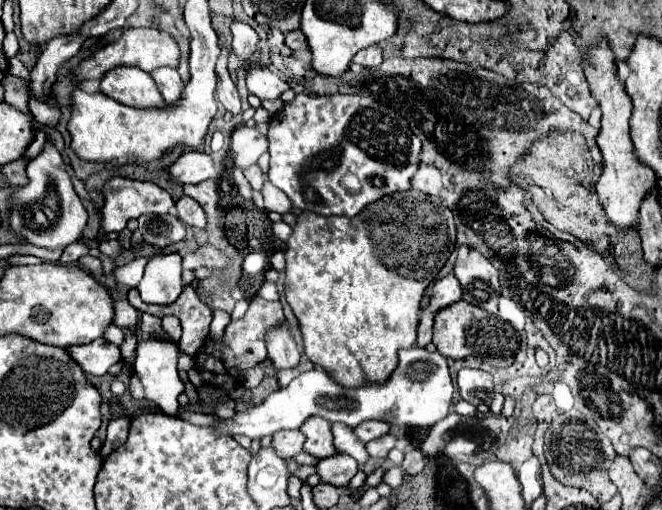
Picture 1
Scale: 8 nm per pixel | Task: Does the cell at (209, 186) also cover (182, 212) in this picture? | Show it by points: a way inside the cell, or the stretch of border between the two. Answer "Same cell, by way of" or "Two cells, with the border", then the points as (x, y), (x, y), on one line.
Two cells, with the border (185, 194), (188, 197), (195, 199), (202, 206), (202, 209), (205, 211), (205, 214), (209, 218)

